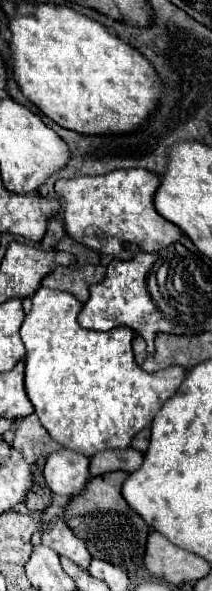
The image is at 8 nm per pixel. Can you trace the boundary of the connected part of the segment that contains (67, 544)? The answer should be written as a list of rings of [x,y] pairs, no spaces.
[[[55,517],[49,521],[49,529],[43,531],[41,535],[43,545],[49,545],[53,551],[57,551],[61,557],[71,559],[73,563],[77,563],[79,567],[87,569],[91,563],[91,555],[85,549],[83,541],[79,541],[71,529],[67,529],[65,521],[59,517],[55,521]]]

